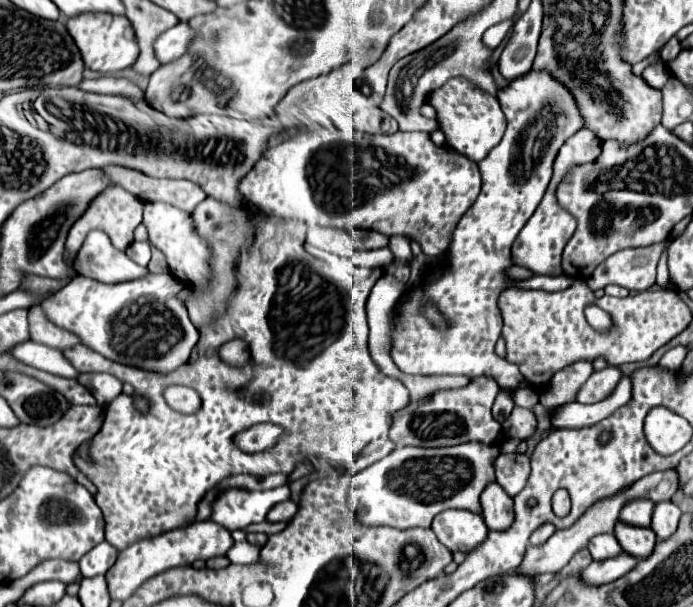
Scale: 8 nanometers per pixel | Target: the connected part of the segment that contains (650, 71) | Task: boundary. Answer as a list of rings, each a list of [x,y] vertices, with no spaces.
[[[652,63],[652,65],[648,65],[646,69],[644,69],[644,73],[642,73],[642,79],[650,85],[650,87],[654,87],[654,89],[662,89],[664,85],[666,85],[666,81],[670,79],[670,75],[668,75],[670,71],[666,69],[666,63]]]

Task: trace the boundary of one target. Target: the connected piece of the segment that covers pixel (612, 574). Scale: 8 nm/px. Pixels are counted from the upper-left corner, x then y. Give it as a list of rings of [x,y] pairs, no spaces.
[[[622,551],[622,555],[616,555],[614,559],[604,559],[604,561],[592,561],[586,571],[582,573],[584,583],[588,585],[604,585],[604,583],[612,583],[614,579],[626,575],[630,569],[636,567],[640,559],[632,557],[628,553]]]

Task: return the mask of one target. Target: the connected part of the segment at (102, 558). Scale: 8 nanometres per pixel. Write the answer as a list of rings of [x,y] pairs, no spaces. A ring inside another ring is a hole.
[[[102,541],[100,545],[96,545],[92,551],[88,551],[80,561],[80,571],[82,571],[82,577],[96,577],[96,575],[104,575],[114,563],[116,563],[116,555],[118,551]]]

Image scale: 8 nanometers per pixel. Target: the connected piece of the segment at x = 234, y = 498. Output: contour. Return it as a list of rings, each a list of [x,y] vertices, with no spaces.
[[[288,485],[270,489],[270,491],[230,489],[216,499],[212,521],[226,527],[228,531],[246,529],[250,523],[262,523],[266,519],[266,513],[276,503],[282,503],[288,499],[290,499]]]

